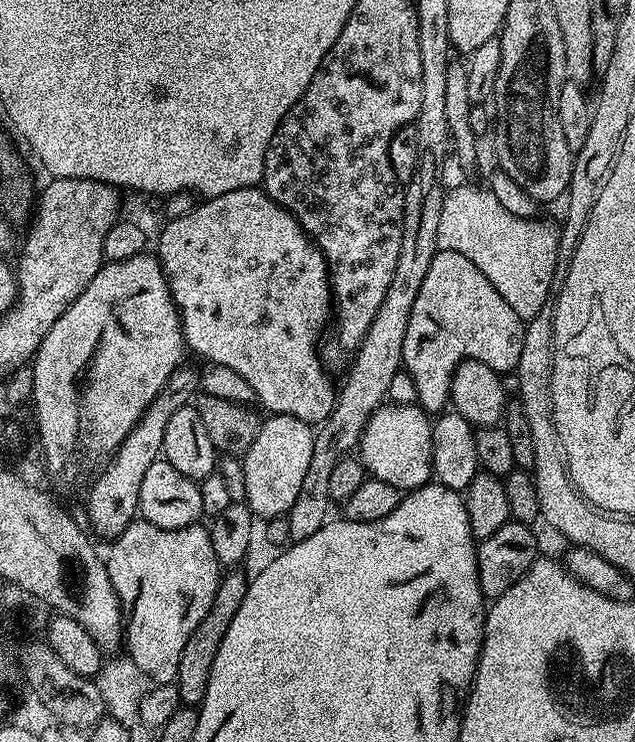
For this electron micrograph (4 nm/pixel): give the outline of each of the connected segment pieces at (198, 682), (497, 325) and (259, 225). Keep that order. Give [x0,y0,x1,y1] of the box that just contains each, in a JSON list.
[[174,570,249,706],[402,251,525,414],[154,186,338,426]]

